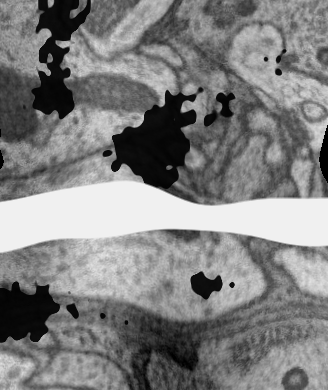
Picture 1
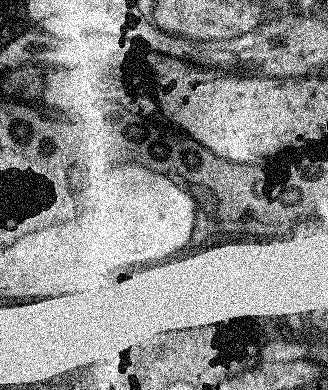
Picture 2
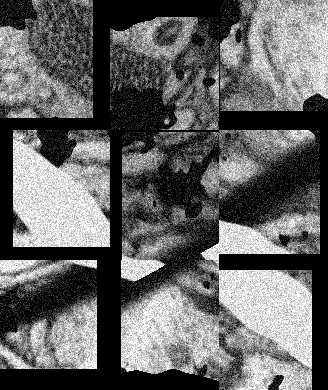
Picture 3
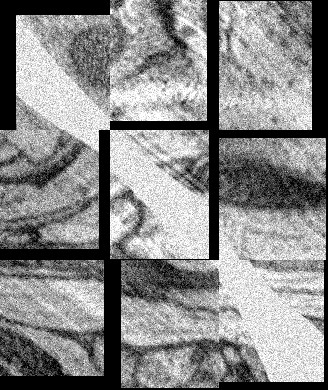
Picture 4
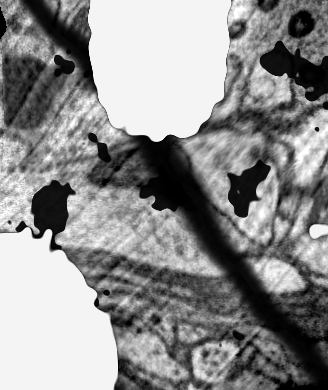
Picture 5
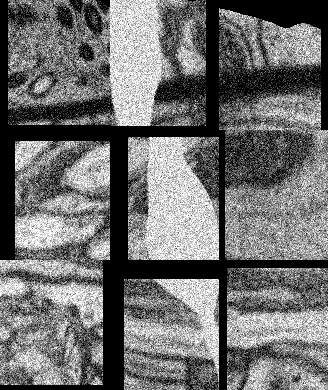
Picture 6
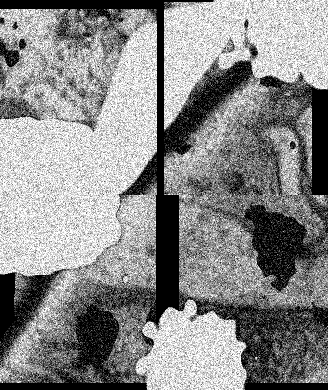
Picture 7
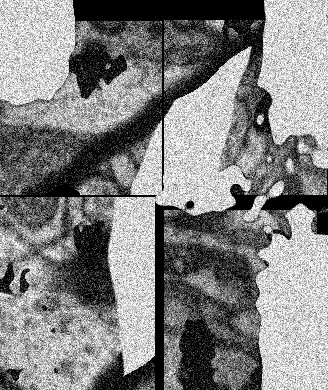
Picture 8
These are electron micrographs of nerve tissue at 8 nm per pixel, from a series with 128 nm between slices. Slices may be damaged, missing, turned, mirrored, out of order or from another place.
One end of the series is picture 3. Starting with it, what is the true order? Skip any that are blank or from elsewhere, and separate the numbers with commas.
3, 4, 6, 5, 1, 7, 8, 2

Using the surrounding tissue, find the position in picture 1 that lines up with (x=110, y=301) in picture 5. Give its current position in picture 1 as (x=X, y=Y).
(x=98, y=345)

